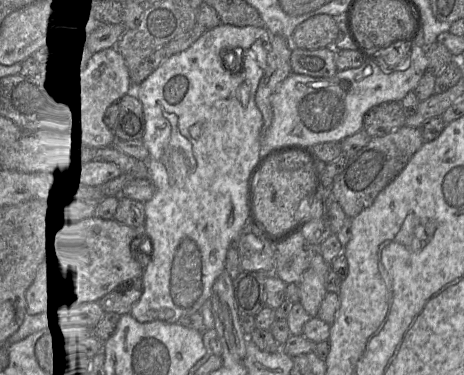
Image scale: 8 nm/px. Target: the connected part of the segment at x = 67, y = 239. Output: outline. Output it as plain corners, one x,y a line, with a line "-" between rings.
97,215
89,216
71,227
66,227
55,239
40,273
26,291
27,313
79,315
86,305
93,301
101,301
120,283
141,278
144,268
134,259
130,250
133,228
114,218

